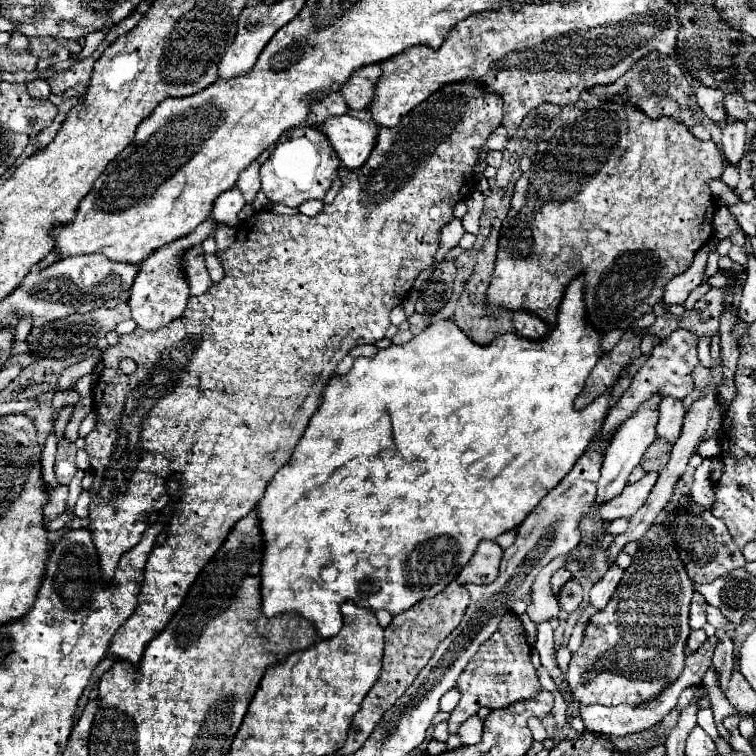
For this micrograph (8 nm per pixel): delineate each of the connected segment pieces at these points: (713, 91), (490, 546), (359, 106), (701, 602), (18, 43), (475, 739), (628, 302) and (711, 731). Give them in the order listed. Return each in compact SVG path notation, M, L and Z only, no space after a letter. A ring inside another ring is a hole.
M686 74L686 78L692 82L692 88L694 88L694 96L698 100L698 106L704 110L704 114L714 120L714 122L720 122L724 124L726 122L726 112L724 112L724 106L722 106L722 98L724 98L724 92L720 92L718 88L706 88L706 84L700 84L700 80L696 80L694 76Z
M482 540L476 548L476 554L462 568L458 582L460 584L488 584L498 576L498 566L502 560L502 548L492 540Z
M368 66L368 68L360 68L360 72L352 74L352 80L346 80L344 88L340 88L340 94L344 96L346 104L354 110L364 110L374 96L374 84L380 76L380 68L378 66Z
M698 592L694 594L692 598L692 604L690 604L690 628L704 628L706 626L706 600L704 596L700 596Z
M12 32L10 36L10 42L6 44L6 48L10 48L12 52L20 54L20 52L30 52L30 40L18 32Z
M470 716L458 730L462 744L478 744L482 738L482 720L478 716Z
M624 94L612 96L608 102L596 108L584 108L578 112L578 118L574 122L568 122L566 126L558 126L552 136L544 144L538 144L540 148L536 150L534 162L538 162L536 170L528 170L526 174L520 176L520 180L514 186L514 196L510 204L510 212L504 220L502 232L500 232L500 244L498 244L498 258L496 258L496 268L490 280L488 288L488 304L494 308L494 304L508 308L508 310L530 310L532 314L540 316L544 322L554 324L558 304L562 300L562 294L566 286L576 278L576 274L586 272L586 310L590 322L602 330L610 332L614 328L628 328L636 318L640 318L646 312L652 312L654 304L662 300L664 286L678 274L686 272L692 264L694 254L712 238L712 218L714 212L718 210L714 194L708 186L708 180L720 178L724 172L724 158L720 148L712 140L698 140L690 128L684 122L678 122L670 116L660 116L652 120L646 116L640 108L630 104Z
M710 708L700 709L697 714L697 724L716 741L719 738L719 732L714 723L712 710Z

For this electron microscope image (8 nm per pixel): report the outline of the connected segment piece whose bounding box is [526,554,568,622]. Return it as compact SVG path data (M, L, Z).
M568 554L554 558L550 564L546 564L540 574L534 580L532 592L530 592L530 604L526 608L526 614L534 620L534 622L542 622L542 620L552 620L558 616L560 608L558 608L558 600L550 588L550 576L562 566L564 558L568 558Z

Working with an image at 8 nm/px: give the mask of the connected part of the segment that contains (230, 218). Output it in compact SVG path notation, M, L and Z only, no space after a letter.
M234 186L234 188L230 188L228 192L224 192L216 198L212 216L218 222L224 222L228 226L236 226L238 224L238 212L242 210L244 204L246 204L246 200L244 200L242 192Z

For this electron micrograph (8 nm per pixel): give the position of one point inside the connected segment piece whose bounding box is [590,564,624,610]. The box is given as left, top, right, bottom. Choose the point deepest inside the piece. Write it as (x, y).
(600, 595)

